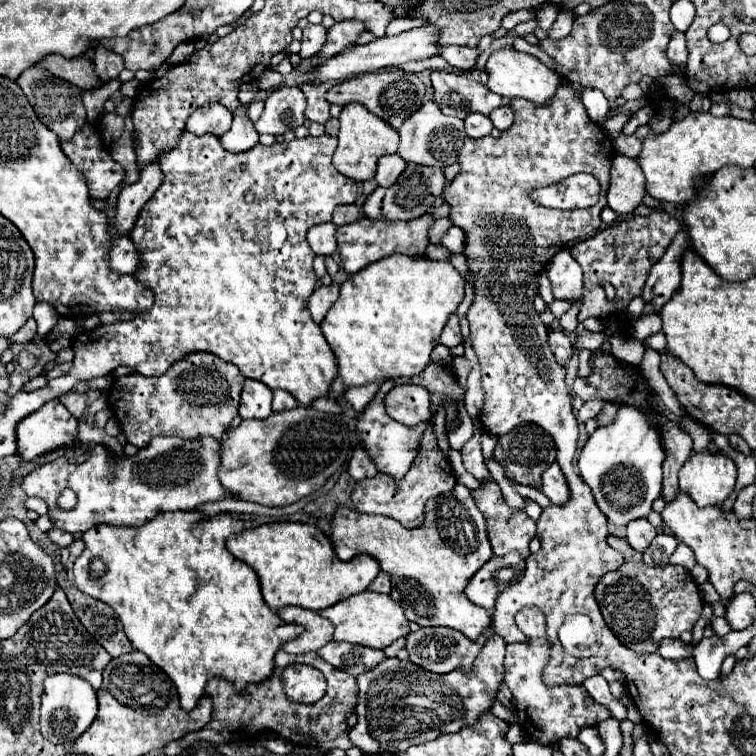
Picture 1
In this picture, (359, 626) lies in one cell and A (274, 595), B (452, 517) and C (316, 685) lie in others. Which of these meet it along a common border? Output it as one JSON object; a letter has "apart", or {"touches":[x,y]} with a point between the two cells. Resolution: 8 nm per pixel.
{"A":{"touches":[342,599]},"B":{"touches":[400,606]},"C":"apart"}

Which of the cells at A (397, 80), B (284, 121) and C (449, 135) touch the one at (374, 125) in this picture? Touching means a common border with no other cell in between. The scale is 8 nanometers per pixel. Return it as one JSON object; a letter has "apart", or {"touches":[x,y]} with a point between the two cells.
{"A":{"touches":[372,113]},"B":"apart","C":{"touches":[399,140]}}

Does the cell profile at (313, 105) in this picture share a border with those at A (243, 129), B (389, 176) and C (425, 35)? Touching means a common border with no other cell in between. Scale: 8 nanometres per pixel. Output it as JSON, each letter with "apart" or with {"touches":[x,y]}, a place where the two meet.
{"A":"apart","B":"apart","C":{"touches":[321,83]}}

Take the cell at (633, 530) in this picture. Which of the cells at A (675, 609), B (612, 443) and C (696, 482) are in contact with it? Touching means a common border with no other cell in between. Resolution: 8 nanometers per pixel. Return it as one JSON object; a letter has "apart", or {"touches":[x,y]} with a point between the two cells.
{"A":{"touches":[632,547]},"B":{"touches":[635,519]},"C":"apart"}

